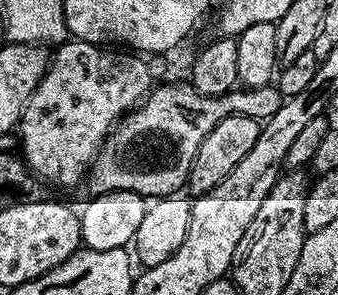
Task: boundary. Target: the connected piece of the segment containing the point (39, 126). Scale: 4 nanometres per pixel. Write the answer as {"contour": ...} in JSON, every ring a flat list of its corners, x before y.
{"contour":[[66,41,52,52,45,75,31,93,19,120,19,150,26,167,38,180,53,187,73,187,86,178,87,172,105,138,124,115,129,114,149,94,154,79,147,73,145,59,137,53,106,49,96,43]]}

